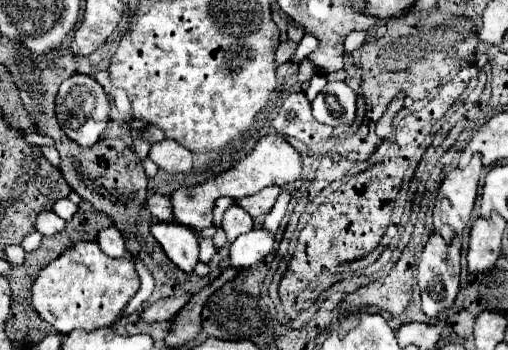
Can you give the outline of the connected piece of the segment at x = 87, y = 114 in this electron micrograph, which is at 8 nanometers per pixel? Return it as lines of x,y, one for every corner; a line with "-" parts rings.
75,74
59,86
59,92
57,92
57,98
55,98
55,114
57,114
59,126
67,134
67,138
77,142
79,146
93,146
95,142
99,142
101,132
105,130
107,120
109,120
107,94
95,82
93,76

